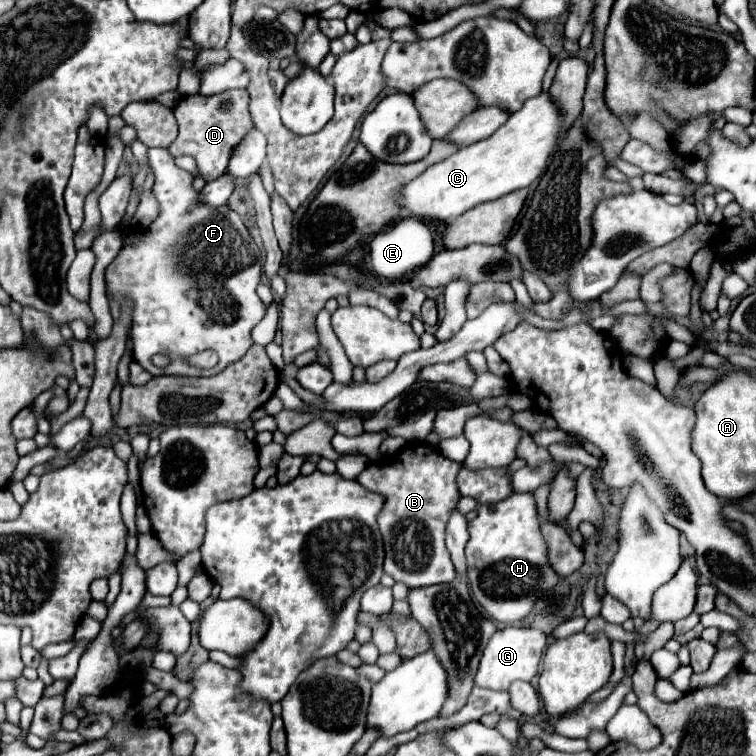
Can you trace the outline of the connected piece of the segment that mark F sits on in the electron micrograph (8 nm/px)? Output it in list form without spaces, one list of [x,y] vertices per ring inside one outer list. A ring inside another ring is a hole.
[[[150,148],[148,158],[156,176],[154,196],[160,202],[160,216],[144,228],[140,242],[124,246],[106,268],[106,290],[118,300],[128,296],[134,302],[132,352],[134,360],[152,376],[214,376],[248,352],[250,332],[268,310],[256,294],[262,268],[260,250],[234,210],[226,206],[212,210],[196,202],[192,174],[178,168],[166,148]],[[204,270],[212,274],[208,284],[202,280]],[[204,350],[218,354],[214,368],[196,368],[186,362],[156,368],[150,362],[154,354],[186,358]]]

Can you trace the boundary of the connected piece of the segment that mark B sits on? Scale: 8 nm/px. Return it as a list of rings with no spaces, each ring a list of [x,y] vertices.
[[[424,446],[422,456],[414,454],[414,458],[408,458],[406,454],[408,450],[390,460],[372,462],[358,476],[358,482],[364,488],[386,498],[386,504],[378,516],[378,526],[386,548],[384,572],[396,582],[404,582],[408,588],[452,582],[456,578],[456,570],[450,560],[450,552],[444,546],[444,530],[450,508],[454,508],[460,498],[456,474],[462,464],[436,454],[430,446]]]

